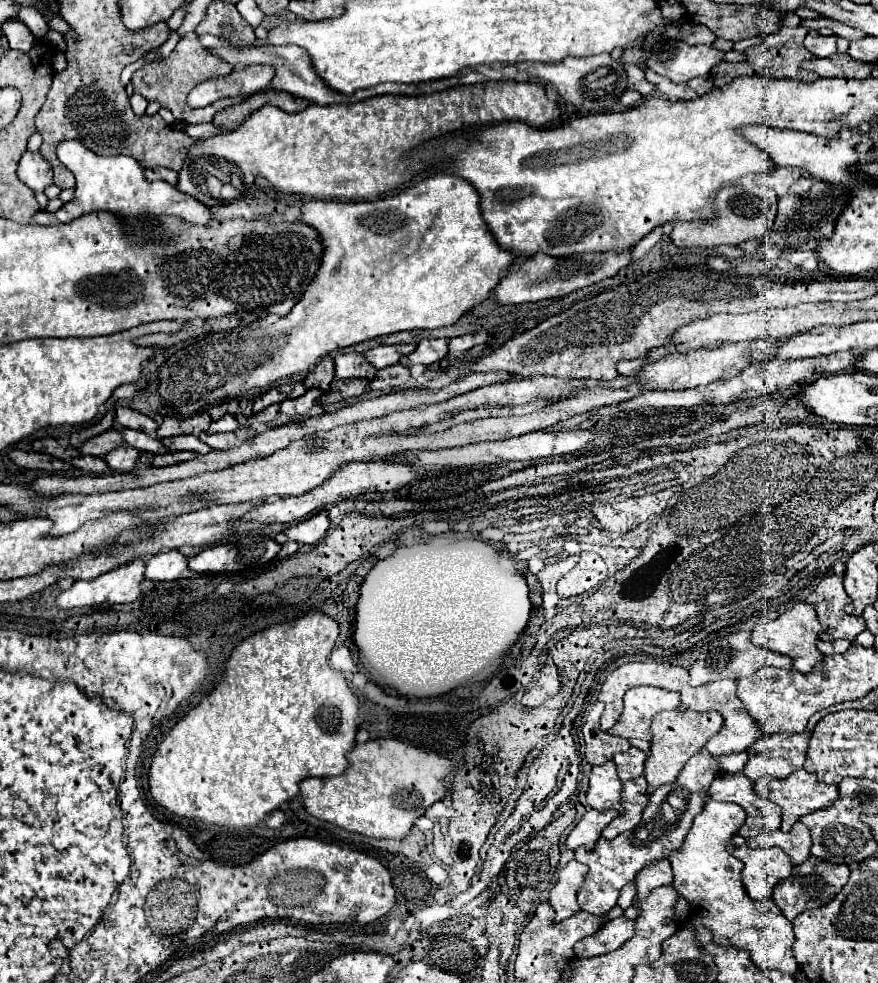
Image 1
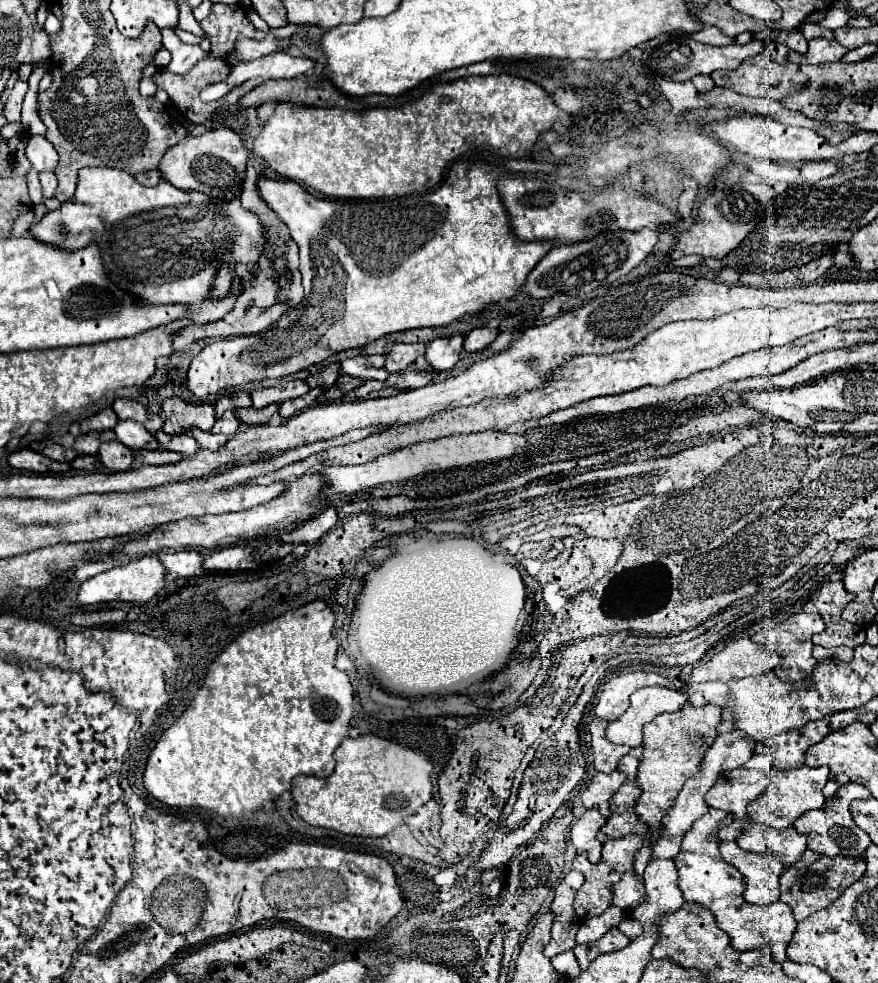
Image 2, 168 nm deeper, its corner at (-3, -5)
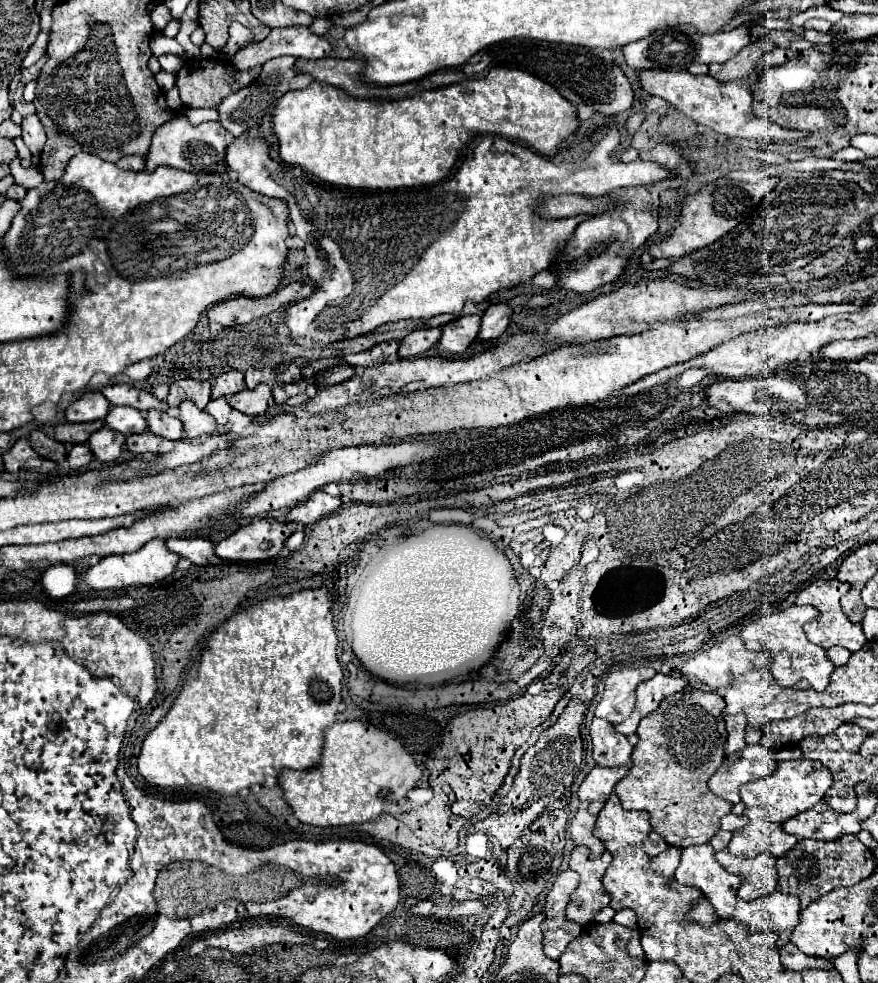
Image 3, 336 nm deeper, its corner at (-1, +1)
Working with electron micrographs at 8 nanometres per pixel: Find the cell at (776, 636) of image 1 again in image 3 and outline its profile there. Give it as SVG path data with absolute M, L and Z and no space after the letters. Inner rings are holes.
M790 606L790 608L782 610L782 612L764 616L760 620L744 626L742 632L740 632L740 636L744 640L744 646L748 650L760 650L760 652L768 652L770 654L770 658L772 658L770 670L772 670L774 678L778 680L778 684L782 688L790 688L798 680L806 678L810 682L810 686L820 692L820 690L826 688L826 684L830 680L830 674L836 668L828 660L826 650L816 646L816 644L812 644L806 638L804 630L802 630L802 626L806 622L810 622L812 618L816 618L816 608L812 608L812 606Z

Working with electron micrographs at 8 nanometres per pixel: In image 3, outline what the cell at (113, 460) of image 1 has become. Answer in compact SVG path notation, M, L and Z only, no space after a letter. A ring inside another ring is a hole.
M102 426L100 430L96 430L90 440L88 440L88 448L92 450L92 454L104 462L104 464L112 464L120 458L122 450L124 450L124 436L108 426Z

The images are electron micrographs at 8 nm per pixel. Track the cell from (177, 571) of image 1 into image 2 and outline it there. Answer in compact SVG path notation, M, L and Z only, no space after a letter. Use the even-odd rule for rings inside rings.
M182 550L182 552L168 552L168 554L158 554L162 560L164 568L168 574L176 574L180 578L190 578L190 576L200 576L202 570L202 558L194 550Z

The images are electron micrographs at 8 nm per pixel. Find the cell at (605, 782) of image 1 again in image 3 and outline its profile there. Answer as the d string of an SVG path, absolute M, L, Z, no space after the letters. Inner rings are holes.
M594 766L584 782L578 788L578 796L582 802L588 804L604 804L608 796L612 794L614 786L628 774L628 766L614 766L614 768L604 768L604 766Z

